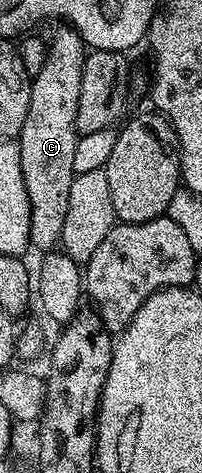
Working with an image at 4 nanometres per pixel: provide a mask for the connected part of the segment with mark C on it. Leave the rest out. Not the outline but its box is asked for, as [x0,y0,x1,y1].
[18,28,86,251]

